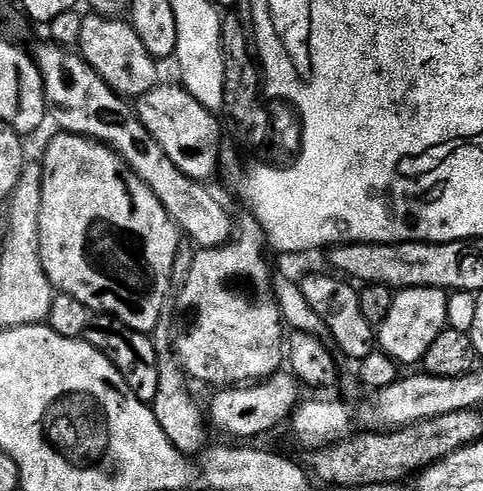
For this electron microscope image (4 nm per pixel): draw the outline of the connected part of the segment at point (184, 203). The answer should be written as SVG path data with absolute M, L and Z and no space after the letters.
M110 120L110 139L107 145L119 153L130 165L130 171L136 173L153 190L156 198L164 206L166 213L178 223L179 229L186 232L203 249L218 248L227 244L235 235L234 220L226 209L226 204L205 183L188 178L166 156L159 144L134 144L130 140L130 128L122 128L118 120Z

